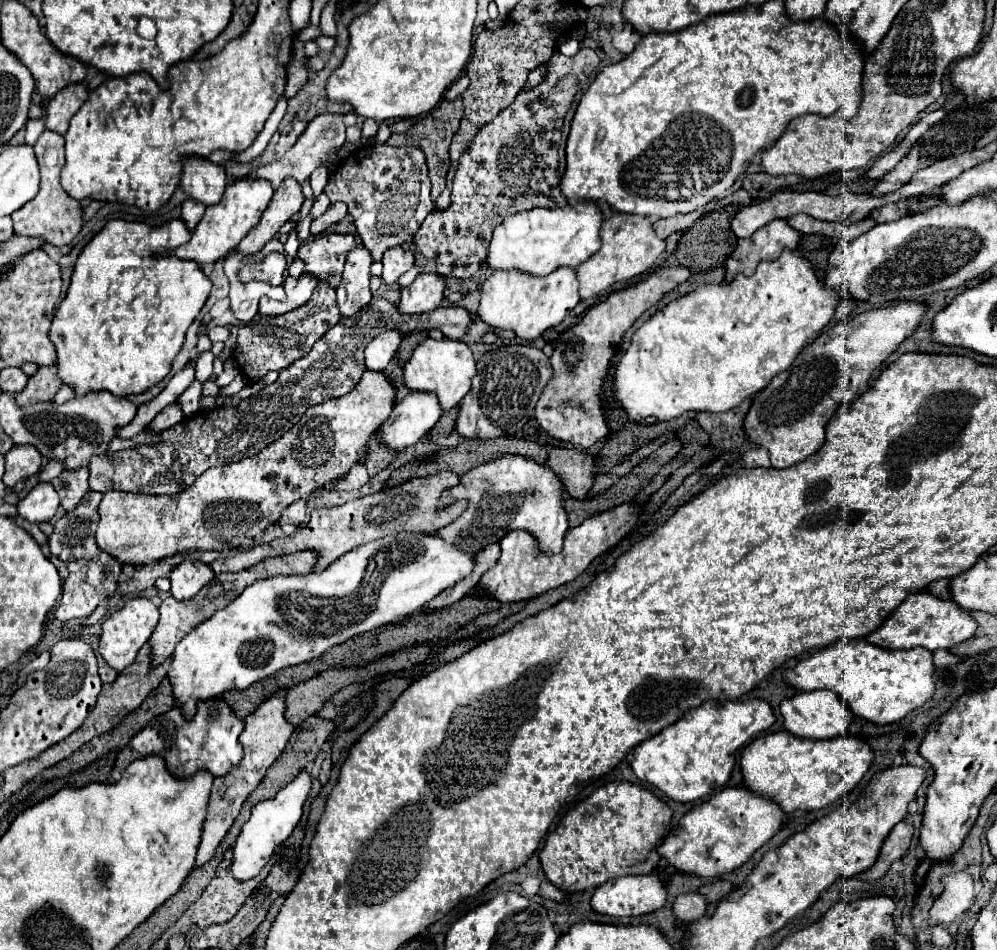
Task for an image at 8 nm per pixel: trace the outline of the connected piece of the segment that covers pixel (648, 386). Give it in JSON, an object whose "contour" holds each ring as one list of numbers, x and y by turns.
{"contour":[[785,250,777,260,763,260,751,276,737,274,731,282,701,284,693,292,657,310,631,338,627,352,615,370,615,396,627,410,629,420,655,416,671,420,683,412,727,412,747,396,763,390,779,372,791,366,797,354,829,324,845,298,827,288,815,274,813,264]]}

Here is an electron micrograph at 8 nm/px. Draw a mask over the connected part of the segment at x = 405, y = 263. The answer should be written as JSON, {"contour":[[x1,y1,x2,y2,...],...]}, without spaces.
{"contour":[[395,246,383,254,381,262,383,262,383,274,381,274,383,282,395,284,401,278,401,274,413,268,413,252,405,250,403,246]]}

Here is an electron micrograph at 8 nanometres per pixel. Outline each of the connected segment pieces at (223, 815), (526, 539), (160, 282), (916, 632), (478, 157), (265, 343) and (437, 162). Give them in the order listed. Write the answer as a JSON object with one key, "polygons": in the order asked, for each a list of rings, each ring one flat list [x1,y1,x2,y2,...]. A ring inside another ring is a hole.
{"polygons":[[[279,690,277,694,267,698,253,714,249,714,245,718,245,728,239,736,239,742,243,744,241,764,237,764,237,768,233,768,233,772,229,772,229,776,225,776,225,780,215,780,215,784,213,784,211,800,209,800,209,808,207,808,207,820,203,824,203,840,201,840,201,846,197,852,195,866,205,864,213,856,215,848,219,846,219,842,223,840,227,830,231,828,233,820,239,816,243,802,255,790,255,786,263,780,267,768,279,758,279,754,287,746,293,730,295,730,293,724,289,724,285,720,285,690]],[[625,502,619,504,617,508,595,514,593,518,589,516,583,520,583,524,567,530,563,550,553,556,541,556,541,552,537,552,537,544,533,544,533,536,529,536,527,532,509,532,509,536,501,540,501,550,503,550,501,558,489,572,485,572,477,588,483,594,493,596,501,602,517,602,539,596,561,584,567,584,575,580,597,556,605,554,609,548,621,542,621,538,637,524,637,516,641,516,641,512,643,506]],[[117,218,109,220,83,248,75,262,67,296,59,304,49,330,51,342,57,348,57,374,63,384,75,388,75,396,81,396,87,390,109,390,115,396,139,394,169,374,171,362,185,342,187,328,213,288,213,282,195,260,181,260,169,254,169,250,185,244,189,238,191,232,181,218,169,220,161,226],[151,254,159,254,161,260,153,262]],[[917,592,913,596,907,596,903,604,899,604,891,616,867,636,867,640,875,646,899,650,899,648,915,648,923,646,927,650,937,648,951,648,955,644,961,644,973,636,977,630,977,622,969,616,969,612,961,610,953,600,941,600,933,596,931,592]],[[581,48,575,56,563,56,555,50,545,82,529,92,521,92,505,112,481,128,459,162,451,206,447,210,433,210,415,234,417,248,423,254,429,252,429,260,437,264,437,274,461,280,475,276,485,262,493,228,507,216,539,206,565,206,559,190,557,154,563,136,563,118,575,100,579,84,587,84,599,62,597,52,591,48]],[[321,282,317,286,317,302,309,300,301,308,295,308,293,312,281,314,281,316,269,318,269,316,257,314,251,322,239,326,239,338,233,350,233,360,243,370,243,374,251,382,255,382,261,376,265,376,269,370,287,368,297,358,303,358,311,350,315,340,319,340,339,320,341,320,341,312,337,308,335,290,327,282]],[[457,98,453,102,441,100,433,112,429,112,427,116,417,120,405,134,395,134,385,142,389,146,405,146,405,144,409,144,409,146,415,146,415,148,423,150,423,154,427,158,427,164,429,164,429,176,433,180,433,194,431,194,433,202,445,190,445,178,447,178,447,170,449,170,449,164,451,164,451,160,449,160,449,144,451,144,451,140,453,140,453,136,455,136,455,132,459,128,461,116,463,116,461,98]]]}

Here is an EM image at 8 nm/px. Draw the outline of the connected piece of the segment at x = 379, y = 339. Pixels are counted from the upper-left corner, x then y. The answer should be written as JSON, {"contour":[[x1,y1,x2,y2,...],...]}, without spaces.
{"contour":[[385,330,375,336,365,348,365,366,369,370,383,370,397,354,403,334,399,330]]}

